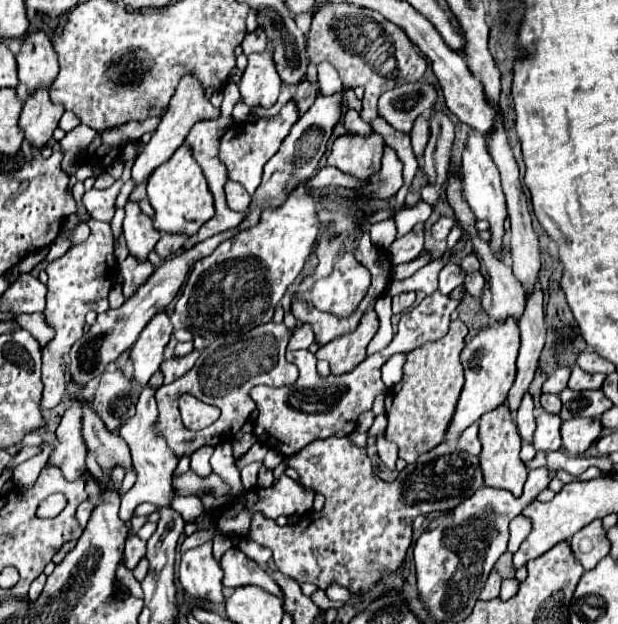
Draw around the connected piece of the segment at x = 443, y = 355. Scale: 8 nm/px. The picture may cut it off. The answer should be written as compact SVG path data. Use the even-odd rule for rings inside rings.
M458 319L450 323L450 331L442 341L426 343L410 351L402 381L390 387L386 393L386 439L398 445L398 455L406 463L412 463L418 459L418 455L434 449L444 441L446 425L454 415L458 393L464 385L464 367L460 363L460 353L464 349L466 335L468 327Z

